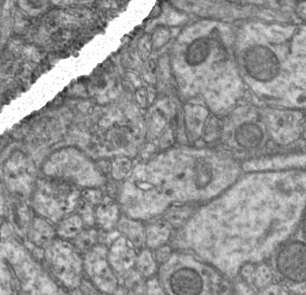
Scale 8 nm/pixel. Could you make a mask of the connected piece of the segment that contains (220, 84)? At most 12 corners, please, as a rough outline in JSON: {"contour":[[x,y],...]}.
{"contour":[[193,19],[169,45],[182,100],[219,118],[246,88],[237,23]]}

